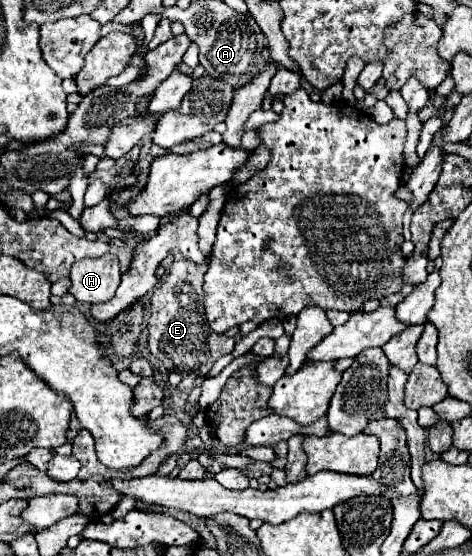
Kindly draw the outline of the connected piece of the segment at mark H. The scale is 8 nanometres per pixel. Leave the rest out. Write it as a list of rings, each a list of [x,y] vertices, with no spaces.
[[[105,254],[95,260],[81,260],[71,268],[69,292],[77,302],[107,302],[115,296],[121,282],[119,260],[115,254]]]

